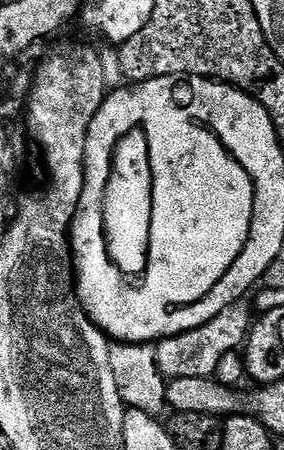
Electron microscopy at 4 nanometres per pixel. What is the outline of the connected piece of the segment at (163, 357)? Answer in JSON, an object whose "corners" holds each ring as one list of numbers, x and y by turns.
{"corners":[[238,301,225,309,201,327,184,332,169,339,164,339,154,348,156,365,167,381,185,377,210,379,219,367,219,362,226,355,238,352,244,346,253,326,253,307,250,302]]}

